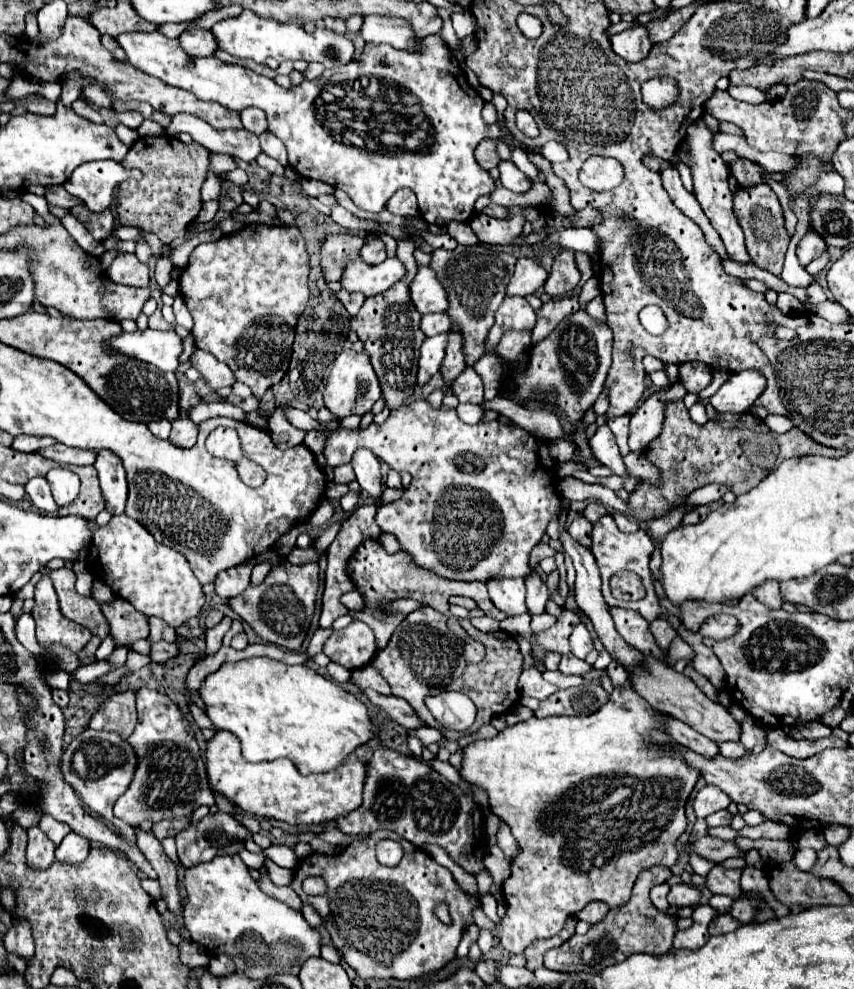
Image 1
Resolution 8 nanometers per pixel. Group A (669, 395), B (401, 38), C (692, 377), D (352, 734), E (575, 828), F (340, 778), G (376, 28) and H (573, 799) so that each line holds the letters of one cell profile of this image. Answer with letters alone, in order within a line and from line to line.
A
B G
C
D
E H
F

